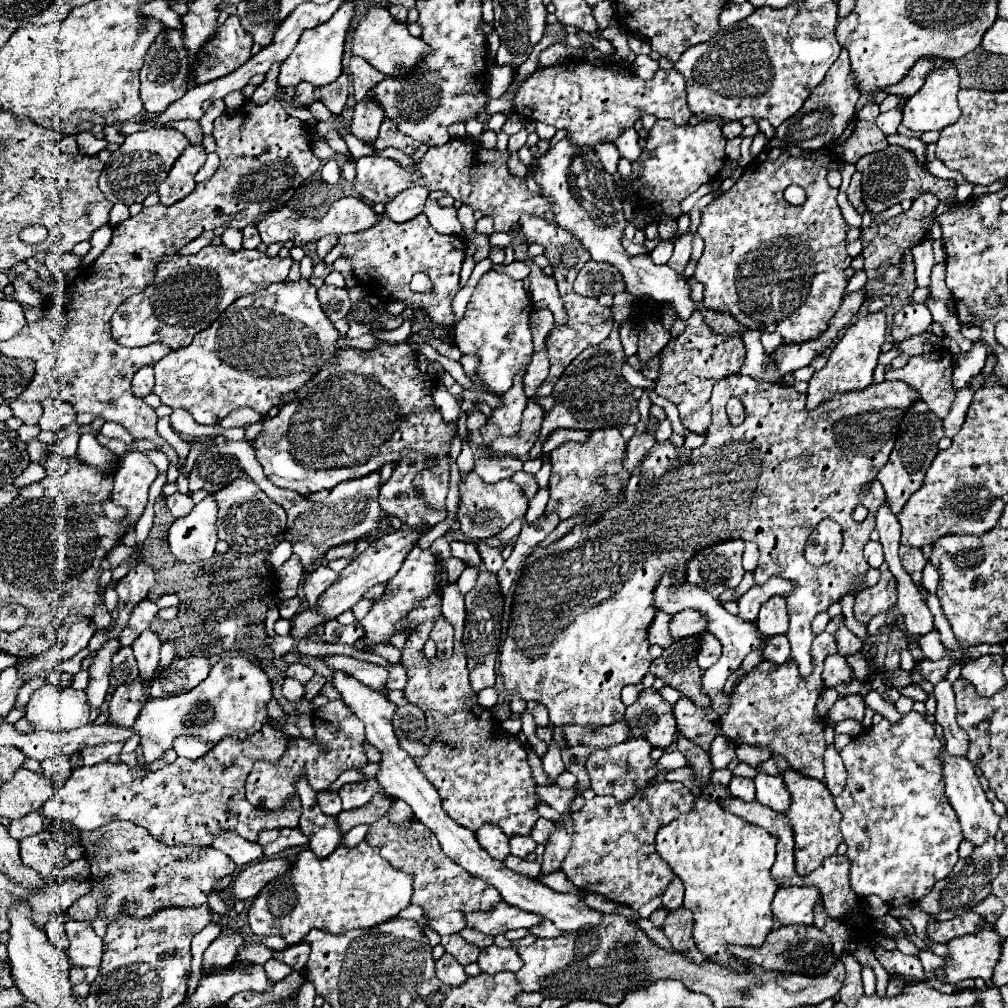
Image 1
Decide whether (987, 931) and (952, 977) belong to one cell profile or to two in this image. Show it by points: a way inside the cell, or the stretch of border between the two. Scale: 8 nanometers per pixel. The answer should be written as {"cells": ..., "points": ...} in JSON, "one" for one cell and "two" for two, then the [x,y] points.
{"cells":"one","points":[[975,954]]}

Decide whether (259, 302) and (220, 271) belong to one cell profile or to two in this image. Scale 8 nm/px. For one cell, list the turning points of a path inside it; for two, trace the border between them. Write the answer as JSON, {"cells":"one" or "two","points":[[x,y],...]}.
{"cells":"two","points":[[205,329],[210,327],[236,299],[244,295],[254,294],[256,291],[260,291],[260,289],[265,289],[268,285],[287,280]]}

